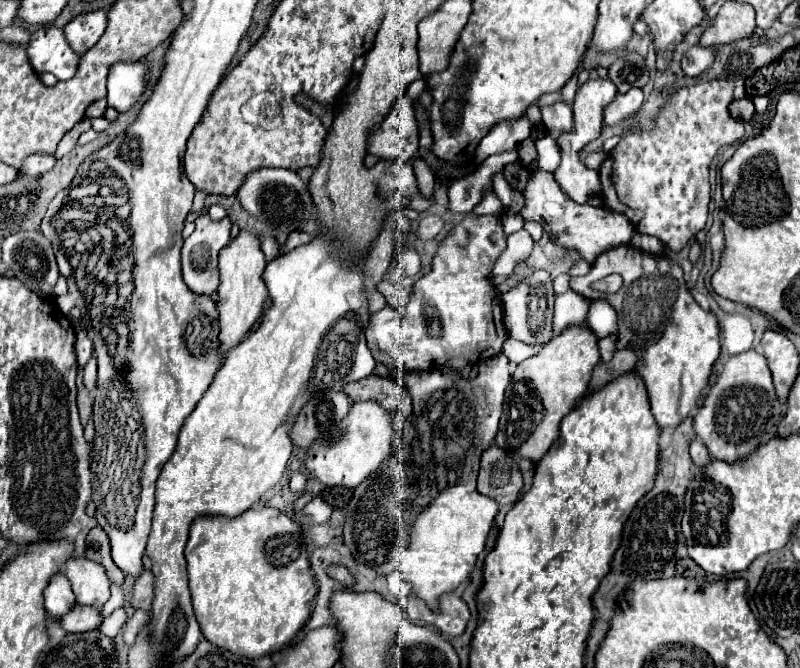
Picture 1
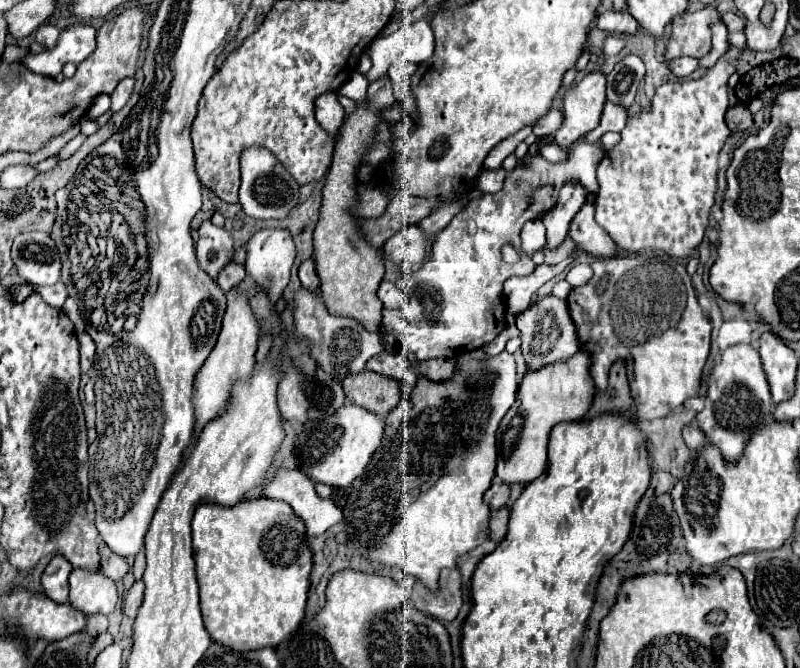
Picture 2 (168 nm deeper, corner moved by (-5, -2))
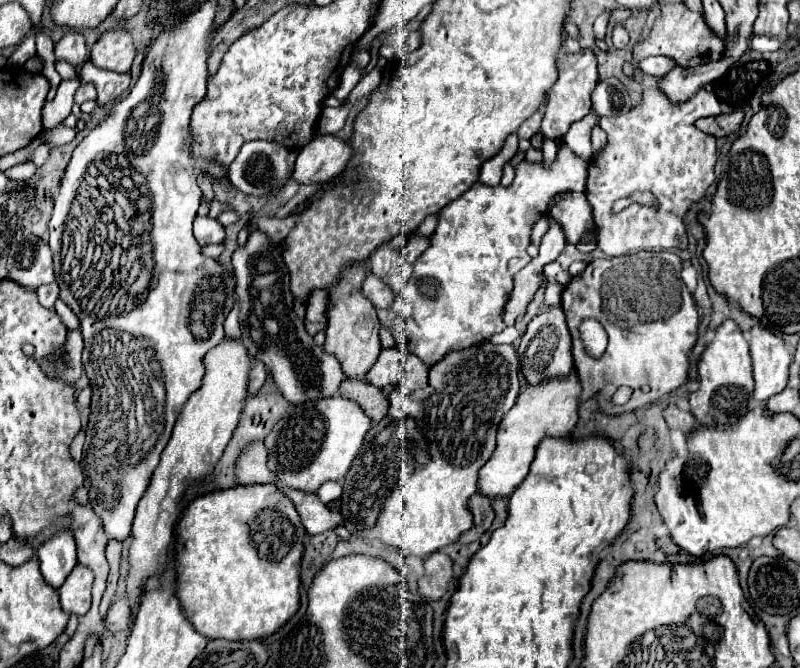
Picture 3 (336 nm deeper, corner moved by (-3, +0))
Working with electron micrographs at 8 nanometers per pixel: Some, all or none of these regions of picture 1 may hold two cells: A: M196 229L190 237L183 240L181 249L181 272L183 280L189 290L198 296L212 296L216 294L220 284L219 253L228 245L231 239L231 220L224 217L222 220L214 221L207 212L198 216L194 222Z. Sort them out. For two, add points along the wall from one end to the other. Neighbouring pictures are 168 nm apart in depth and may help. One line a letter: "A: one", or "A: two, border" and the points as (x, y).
A: one

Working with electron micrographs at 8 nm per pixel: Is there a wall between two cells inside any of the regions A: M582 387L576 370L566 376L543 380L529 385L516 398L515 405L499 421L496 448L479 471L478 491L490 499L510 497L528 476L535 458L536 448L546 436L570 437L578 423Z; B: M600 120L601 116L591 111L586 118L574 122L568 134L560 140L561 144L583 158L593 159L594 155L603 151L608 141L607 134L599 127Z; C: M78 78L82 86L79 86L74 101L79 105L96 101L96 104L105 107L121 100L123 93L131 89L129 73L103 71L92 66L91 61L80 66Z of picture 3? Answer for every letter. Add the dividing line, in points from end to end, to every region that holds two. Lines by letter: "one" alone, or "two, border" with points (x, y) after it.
A: one
B: two, border (598, 126), (591, 131), (590, 137), (591, 149), (594, 154)
C: two, border (82, 85), (90, 82), (94, 86), (97, 92), (96, 100)

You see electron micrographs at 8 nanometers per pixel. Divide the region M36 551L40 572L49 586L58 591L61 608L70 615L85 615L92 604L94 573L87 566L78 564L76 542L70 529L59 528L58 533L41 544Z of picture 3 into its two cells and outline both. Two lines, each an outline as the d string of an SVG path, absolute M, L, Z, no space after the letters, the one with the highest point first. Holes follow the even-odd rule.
M59 528L58 533L41 544L36 551L40 572L49 586L59 591L67 576L78 564L76 542L70 529Z
M77 564L59 588L61 608L70 615L85 615L92 604L94 573L87 566Z

